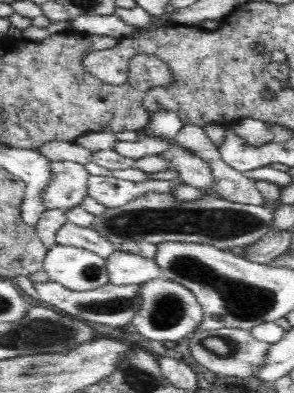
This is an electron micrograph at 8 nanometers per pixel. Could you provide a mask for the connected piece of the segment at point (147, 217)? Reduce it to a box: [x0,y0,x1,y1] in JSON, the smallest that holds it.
[92,192,274,250]

